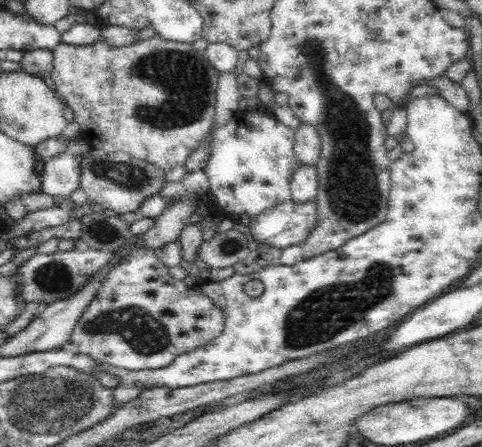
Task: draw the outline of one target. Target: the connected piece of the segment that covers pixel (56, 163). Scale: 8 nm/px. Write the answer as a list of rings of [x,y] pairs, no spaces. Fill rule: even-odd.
[[[81,137],[71,140],[58,156],[47,160],[39,177],[40,192],[69,199],[80,187],[79,161],[92,145]]]

